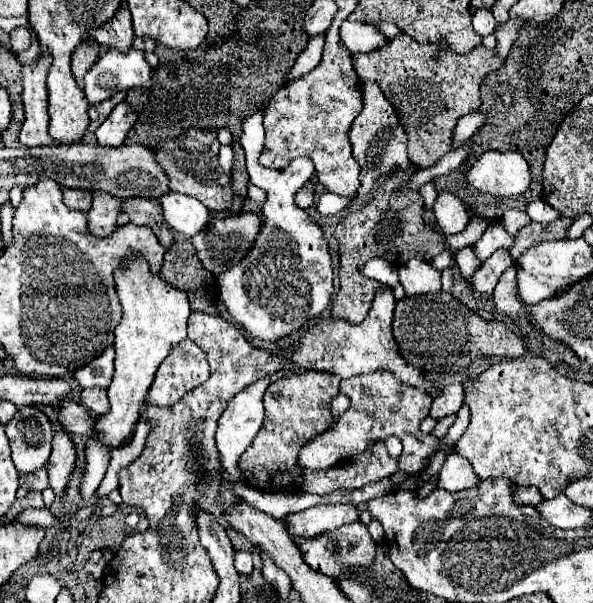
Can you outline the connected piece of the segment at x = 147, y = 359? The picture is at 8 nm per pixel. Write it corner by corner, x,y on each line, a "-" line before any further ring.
132,250
128,258
122,260
120,268
114,272
116,276
116,292
122,304
122,320
116,328
116,372
108,386
108,400
110,410
98,416
92,434
86,440
86,464
84,476
80,480
80,498
90,500
98,490
108,464
110,464
110,450
122,448
130,442
132,434
136,432
136,424
142,416
142,408
146,406
148,390
154,382
154,374
162,360
170,354
170,350
186,338
186,322
190,316
190,304
186,292
170,286
158,274
150,270
150,264

